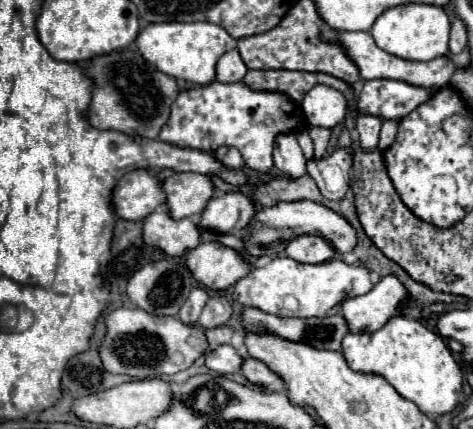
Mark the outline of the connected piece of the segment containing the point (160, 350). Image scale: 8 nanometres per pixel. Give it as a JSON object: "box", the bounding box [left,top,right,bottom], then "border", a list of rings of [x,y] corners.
{"box":[101,309,207,379],"border":[[[115,309],[105,317],[107,337],[101,347],[103,367],[111,373],[123,373],[135,379],[153,379],[173,375],[193,365],[207,349],[207,337],[201,325],[185,325],[177,317],[157,317],[143,309]]]}

